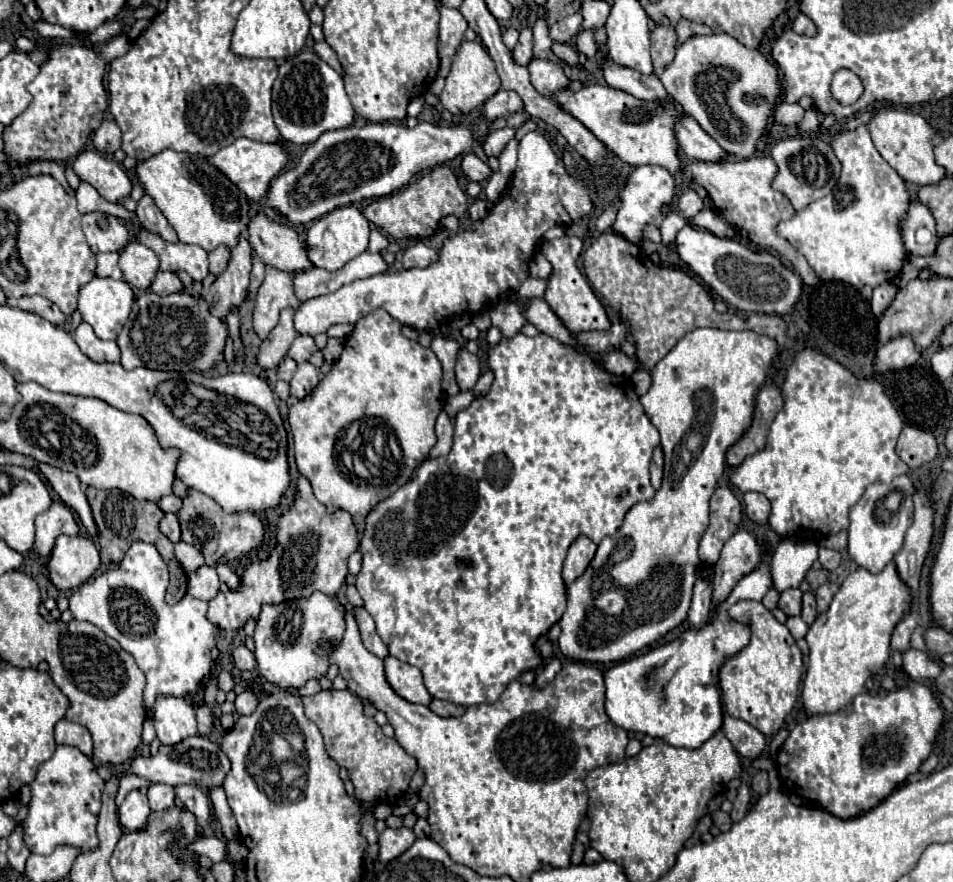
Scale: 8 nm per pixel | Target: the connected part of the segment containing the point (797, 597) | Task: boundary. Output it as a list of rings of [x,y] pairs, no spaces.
[[[800,589],[782,591],[780,601],[778,601],[778,609],[782,609],[788,617],[800,615],[800,611],[802,611],[802,591]]]

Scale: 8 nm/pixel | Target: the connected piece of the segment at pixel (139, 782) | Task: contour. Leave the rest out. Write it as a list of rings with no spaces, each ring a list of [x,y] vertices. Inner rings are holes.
[[[124,775],[122,779],[120,779],[120,787],[118,787],[118,795],[116,795],[116,817],[118,817],[118,807],[120,807],[120,803],[124,801],[124,797],[130,793],[130,791],[134,791],[134,789],[140,789],[140,787],[150,787],[153,783],[142,778],[137,777],[136,775]]]

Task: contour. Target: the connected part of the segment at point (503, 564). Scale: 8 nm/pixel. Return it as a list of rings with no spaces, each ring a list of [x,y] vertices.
[[[620,319],[612,321],[610,327],[604,331],[580,331],[574,335],[574,339],[584,349],[560,343],[558,339],[544,333],[538,333],[536,337],[528,337],[524,333],[516,333],[510,339],[502,337],[500,343],[488,351],[488,367],[494,373],[490,393],[484,397],[476,397],[468,409],[456,415],[454,445],[450,455],[432,461],[426,459],[418,467],[414,479],[410,479],[404,487],[400,487],[394,495],[390,495],[370,511],[366,519],[366,535],[360,541],[360,553],[364,555],[364,563],[360,575],[356,577],[356,589],[364,599],[366,611],[376,621],[376,631],[380,639],[388,645],[390,655],[418,667],[424,675],[424,685],[428,687],[432,697],[456,705],[460,703],[464,707],[474,703],[494,703],[510,681],[520,677],[524,671],[536,669],[540,665],[540,659],[534,651],[536,639],[548,633],[548,629],[558,623],[562,613],[566,611],[566,584],[562,578],[562,566],[570,543],[578,535],[586,535],[592,541],[602,541],[604,537],[614,535],[632,505],[652,499],[654,489],[650,485],[648,467],[654,447],[660,445],[660,435],[646,417],[632,381],[606,371],[598,361],[598,357],[616,351],[616,347],[626,341],[626,333],[628,325]]]

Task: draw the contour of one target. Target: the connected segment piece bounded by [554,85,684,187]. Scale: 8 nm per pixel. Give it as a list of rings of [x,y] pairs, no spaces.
[[[586,85],[576,93],[566,89],[560,91],[554,101],[558,101],[580,123],[584,123],[618,159],[634,167],[660,165],[668,169],[674,175],[676,185],[682,187],[684,173],[678,157],[678,141],[674,131],[676,123],[680,121],[682,109],[676,101],[644,101],[608,85]]]

